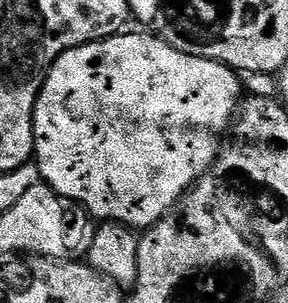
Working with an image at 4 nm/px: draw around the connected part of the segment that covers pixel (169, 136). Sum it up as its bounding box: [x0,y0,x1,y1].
[33,31,243,231]

